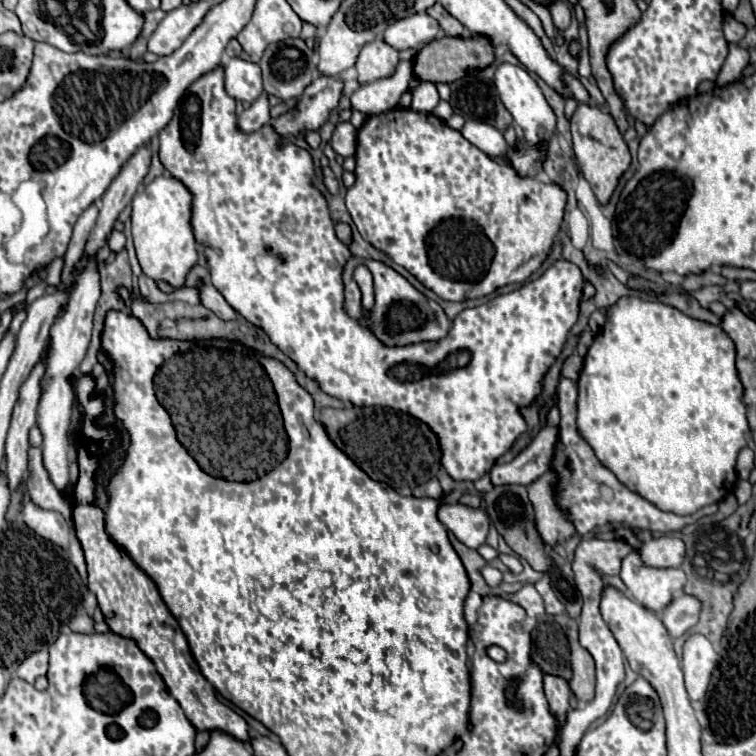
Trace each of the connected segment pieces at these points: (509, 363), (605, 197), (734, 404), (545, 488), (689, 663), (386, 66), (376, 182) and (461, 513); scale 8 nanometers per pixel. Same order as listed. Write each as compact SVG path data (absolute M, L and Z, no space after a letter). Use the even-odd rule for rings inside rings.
M219 66L217 70L201 76L197 82L193 82L193 86L189 86L189 90L185 92L185 96L181 98L173 120L169 122L169 126L165 126L165 130L161 130L159 134L159 158L163 162L163 166L169 170L169 174L173 178L177 178L191 194L193 194L193 214L191 214L191 226L193 226L193 236L197 240L199 246L203 246L205 250L205 258L207 258L207 268L211 274L211 282L213 286L223 294L223 298L229 302L229 306L241 314L245 320L253 322L255 326L263 328L271 342L275 346L279 346L291 360L297 362L297 366L309 376L313 378L321 390L329 396L335 396L343 402L351 402L353 406L387 406L393 410L401 410L407 412L419 420L423 420L437 436L439 436L439 444L441 444L441 464L443 468L449 472L449 476L453 480L477 480L483 474L487 474L491 470L491 466L495 464L495 460L499 456L503 456L511 444L517 440L517 436L521 436L527 430L525 420L521 418L519 408L531 404L535 400L535 396L541 392L541 378L547 372L547 368L555 362L555 358L561 354L561 348L567 340L567 334L571 330L571 326L577 322L577 314L579 314L579 298L581 298L581 288L583 288L583 274L581 270L569 262L569 260L557 260L555 264L551 264L539 278L523 284L521 288L497 296L495 300L491 300L489 304L481 304L477 308L467 308L463 310L457 318L455 324L451 326L449 334L445 338L441 338L439 342L419 342L419 344L409 344L407 348L389 348L385 346L363 322L351 318L345 312L343 306L343 266L347 264L347 260L351 258L349 248L335 236L333 230L333 220L329 214L329 206L325 196L321 194L321 190L315 188L313 178L315 178L315 166L313 166L313 158L309 154L309 150L299 148L297 144L293 144L289 138L281 138L271 124L265 124L261 130L257 132L243 132L237 126L237 114L235 114L235 100L225 92L223 86L223 68ZM195 110L199 112L199 142L195 146L195 150L189 150L183 142L181 136L181 114L195 114ZM401 366L399 372L393 372L393 368Z
M579 104L571 118L571 134L573 134L573 154L577 160L577 168L581 170L583 178L591 184L591 190L595 192L599 204L607 204L613 190L617 188L621 174L629 168L631 162L629 148L623 142L623 136L619 134L615 120L611 118L611 114L601 112L597 106Z
M637 296L619 298L615 304L605 308L605 324L601 332L593 338L593 344L589 346L587 356L583 360L583 368L577 382L579 384L579 396L577 396L579 434L585 438L585 442L589 442L589 446L593 446L597 460L605 468L609 468L623 486L627 486L635 494L641 494L641 498L645 498L647 502L653 502L659 510L669 510L673 514L685 516L685 514L695 514L697 510L723 500L723 496L731 492L737 480L735 462L737 462L739 450L747 446L747 432L749 432L745 402L741 402L741 380L735 366L735 354L737 354L735 342L729 338L729 334L725 334L721 326L713 326L697 318L691 318L681 310L663 302L651 302Z
M547 470L541 478L531 482L529 486L529 500L533 502L537 530L541 540L549 546L563 542L575 534L573 524L561 514L555 506L555 472Z
M693 634L683 646L683 674L685 674L685 688L691 700L703 700L709 688L711 672L717 666L717 652L713 644L701 636Z
M375 38L373 42L367 42L361 48L359 58L355 62L355 68L359 72L359 82L367 84L377 78L391 76L399 62L397 54L399 52L393 50L383 38Z
M393 108L383 114L367 116L365 124L357 130L357 150L355 150L355 174L357 180L355 184L347 190L345 202L347 210L359 230L359 234L375 246L379 252L387 254L395 264L403 266L409 270L425 288L433 290L439 298L457 302L457 300L471 300L471 298L481 298L491 294L495 288L507 286L507 284L519 284L525 282L549 256L553 248L553 240L559 232L559 226L563 222L563 208L565 208L565 192L557 184L541 184L529 176L519 176L511 166L499 164L493 158L489 158L485 152L477 150L461 132L451 130L441 118L433 114L423 114L415 112L411 108Z
M443 504L437 512L437 518L465 546L479 548L481 544L485 544L491 526L491 520L485 510L471 508L465 504Z

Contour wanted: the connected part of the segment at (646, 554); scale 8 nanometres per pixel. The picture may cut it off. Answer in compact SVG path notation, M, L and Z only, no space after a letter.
M659 536L643 544L641 558L647 566L677 568L685 560L685 544L677 536Z

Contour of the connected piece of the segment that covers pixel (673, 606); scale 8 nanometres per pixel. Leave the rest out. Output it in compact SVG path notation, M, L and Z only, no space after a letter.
M677 592L673 596L673 602L665 606L661 612L661 622L667 628L667 634L671 638L683 636L691 626L697 624L701 612L701 602L689 594Z

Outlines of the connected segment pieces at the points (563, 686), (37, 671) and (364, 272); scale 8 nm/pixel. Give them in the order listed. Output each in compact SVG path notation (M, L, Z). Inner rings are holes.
M545 674L543 684L551 712L559 718L559 724L563 724L565 714L569 710L569 684L565 682L565 678L557 678L553 674Z
M47 650L33 652L29 658L25 658L21 662L21 666L17 668L17 676L23 678L23 680L27 680L29 684L33 684L37 676L47 674L47 658L49 658Z
M359 266L357 270L354 270L353 278L359 284L359 288L361 288L362 309L366 313L365 316L369 316L374 305L373 276L365 266Z

